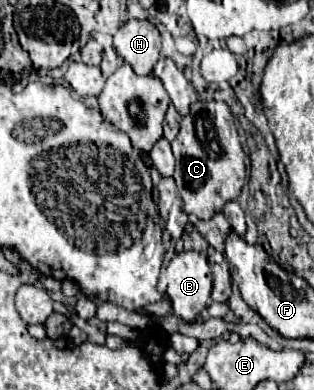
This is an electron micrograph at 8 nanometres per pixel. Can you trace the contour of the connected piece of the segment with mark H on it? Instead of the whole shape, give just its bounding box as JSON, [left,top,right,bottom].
[114,19,160,75]

